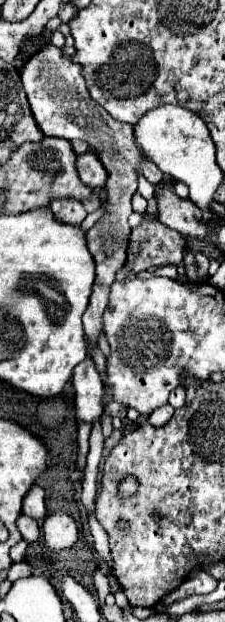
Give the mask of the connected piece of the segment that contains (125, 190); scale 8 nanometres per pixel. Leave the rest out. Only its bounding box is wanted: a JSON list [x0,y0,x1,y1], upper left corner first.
[21,46,163,346]

